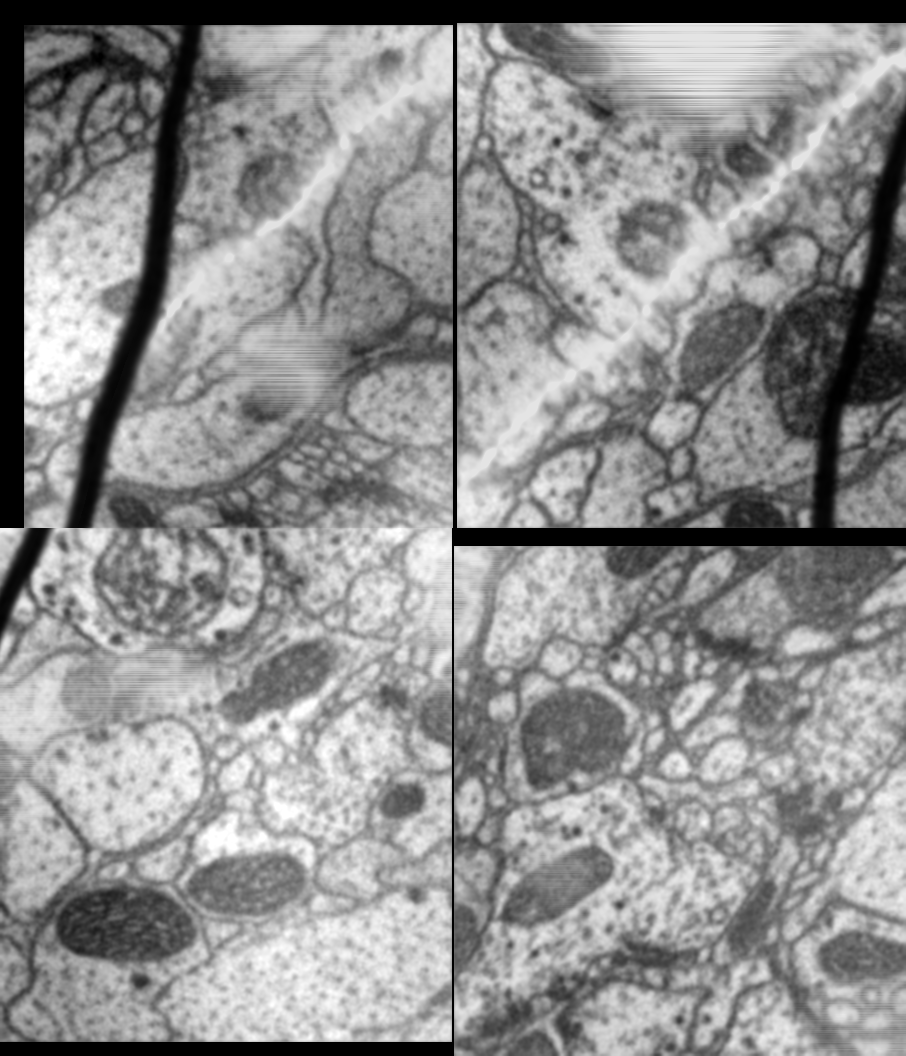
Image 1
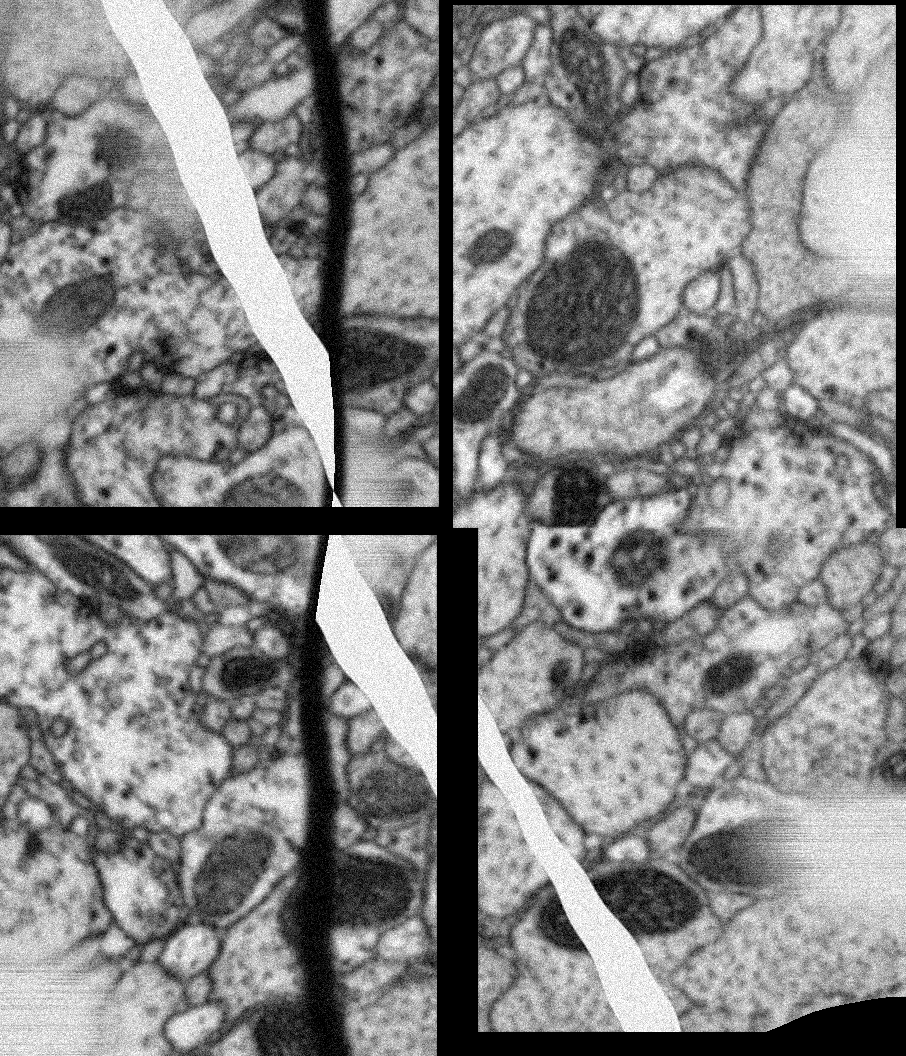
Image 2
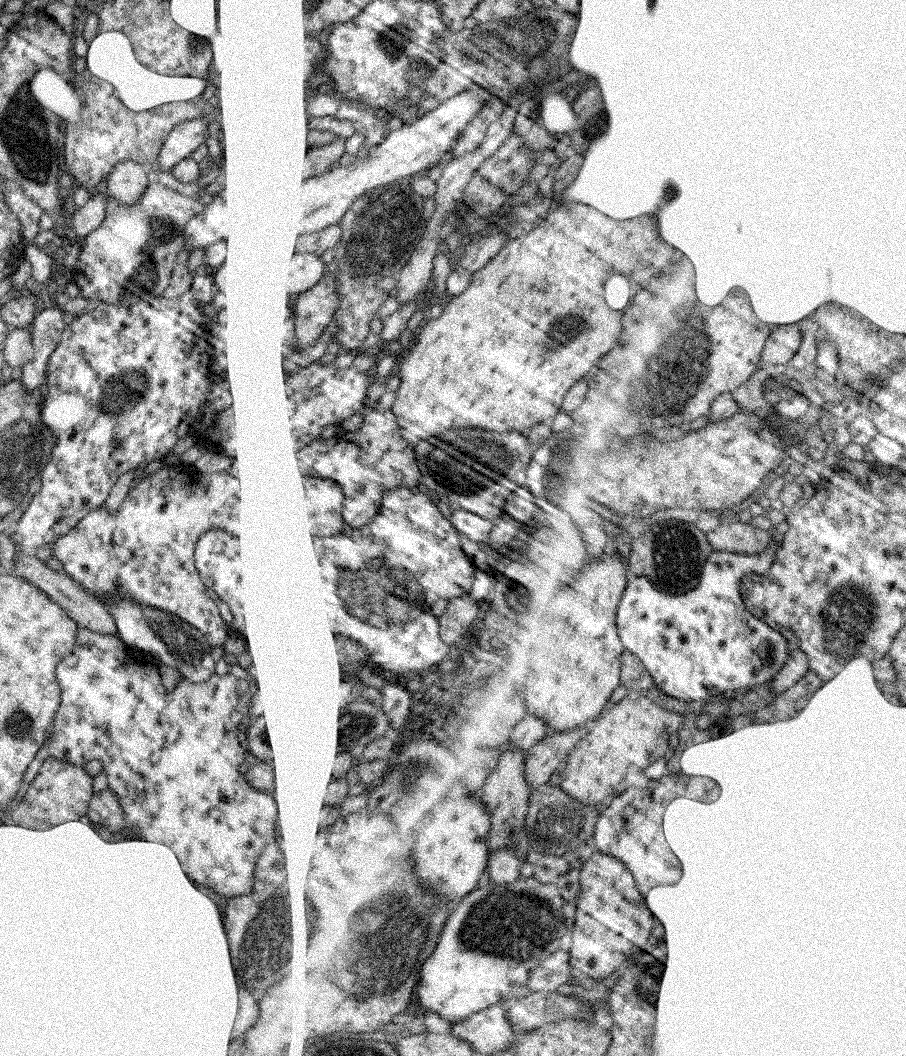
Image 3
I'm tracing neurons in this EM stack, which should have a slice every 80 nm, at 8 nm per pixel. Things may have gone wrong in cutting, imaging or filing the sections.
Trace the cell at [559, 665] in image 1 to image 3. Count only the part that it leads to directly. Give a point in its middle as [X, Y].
[129, 180]

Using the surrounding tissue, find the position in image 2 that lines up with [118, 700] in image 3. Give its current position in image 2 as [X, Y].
[47, 648]

